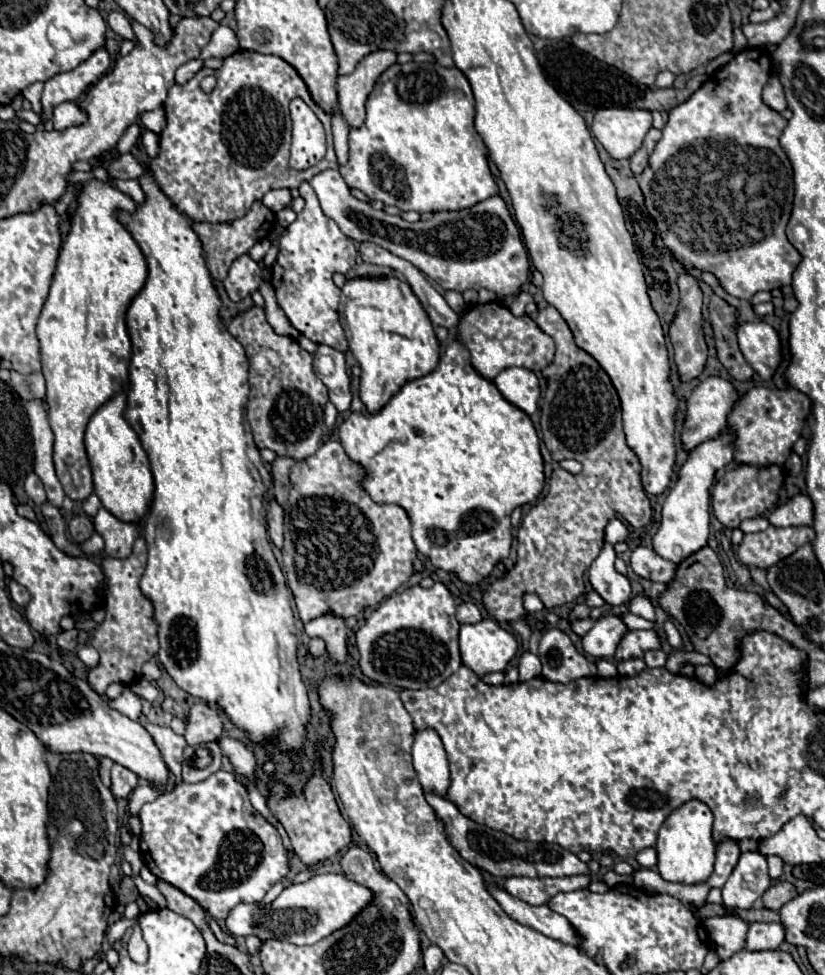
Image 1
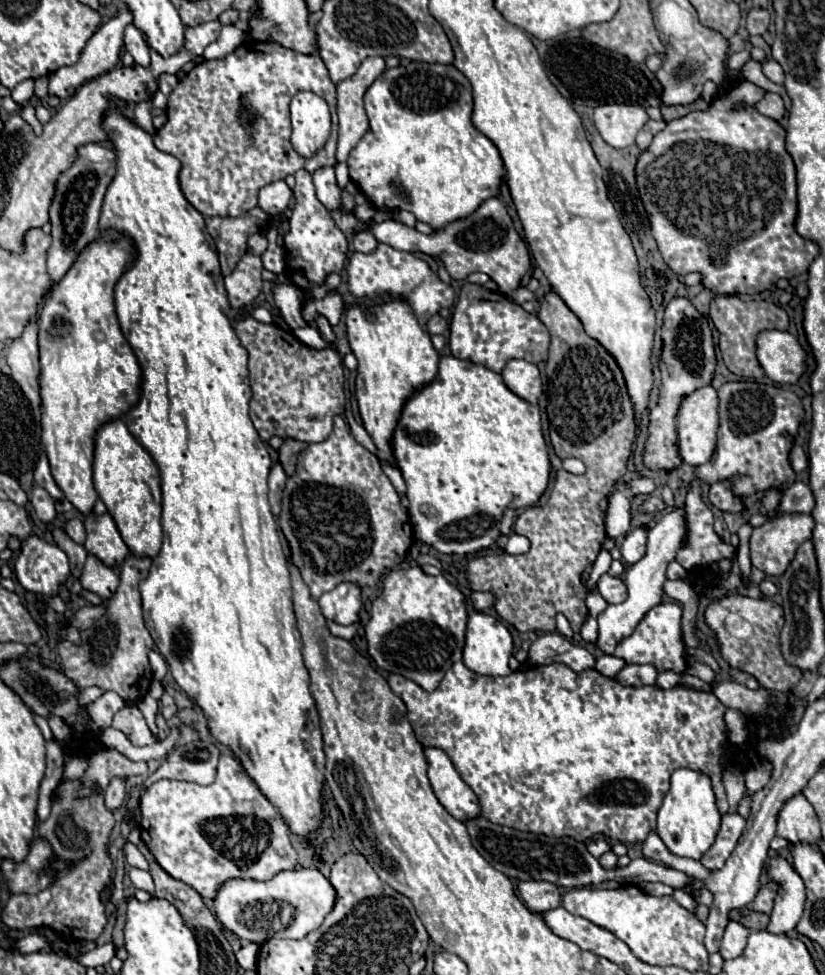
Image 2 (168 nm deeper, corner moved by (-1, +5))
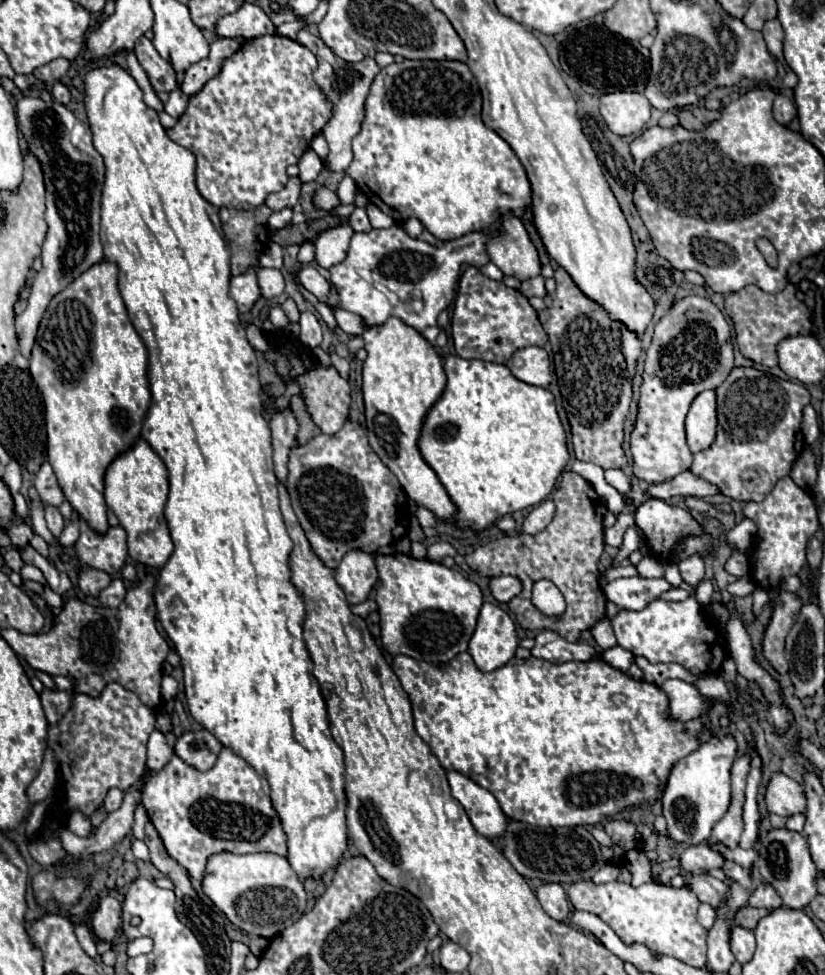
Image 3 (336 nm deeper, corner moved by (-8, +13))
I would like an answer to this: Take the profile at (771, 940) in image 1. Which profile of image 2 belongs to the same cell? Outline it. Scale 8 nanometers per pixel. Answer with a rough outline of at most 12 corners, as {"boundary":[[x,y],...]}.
{"boundary":[[780,855],[766,863],[778,883],[770,933],[790,933],[802,917],[806,887]]}

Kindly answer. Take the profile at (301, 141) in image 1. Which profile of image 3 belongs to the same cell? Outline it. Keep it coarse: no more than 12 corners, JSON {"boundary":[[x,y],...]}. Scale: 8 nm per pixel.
{"boundary":[[313,151],[301,157],[299,179],[313,183],[323,169]]}

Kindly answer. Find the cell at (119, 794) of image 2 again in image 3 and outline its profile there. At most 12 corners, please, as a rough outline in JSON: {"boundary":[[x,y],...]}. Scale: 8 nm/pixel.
{"boundary":[[109,789],[105,809],[111,813],[121,807],[123,791]]}

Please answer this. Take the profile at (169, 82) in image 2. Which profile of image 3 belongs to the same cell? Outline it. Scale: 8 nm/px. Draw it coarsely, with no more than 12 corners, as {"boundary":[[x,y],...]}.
{"boundary":[[147,37],[135,51],[155,91],[177,89],[173,65]]}

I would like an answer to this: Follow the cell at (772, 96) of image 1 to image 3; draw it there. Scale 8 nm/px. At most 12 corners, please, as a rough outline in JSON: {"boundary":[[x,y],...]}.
{"boundary":[[777,95],[773,115],[781,125],[789,125],[797,109],[787,95]]}

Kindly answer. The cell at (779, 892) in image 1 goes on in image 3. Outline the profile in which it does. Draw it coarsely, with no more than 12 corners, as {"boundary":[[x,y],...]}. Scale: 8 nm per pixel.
{"boundary":[[769,883],[753,891],[749,905],[779,909],[781,897]]}

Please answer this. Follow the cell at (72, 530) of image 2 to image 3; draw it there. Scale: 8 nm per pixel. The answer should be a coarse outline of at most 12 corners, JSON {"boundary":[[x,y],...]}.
{"boundary":[[79,521],[63,529],[59,541],[61,545],[71,547],[81,535]]}

